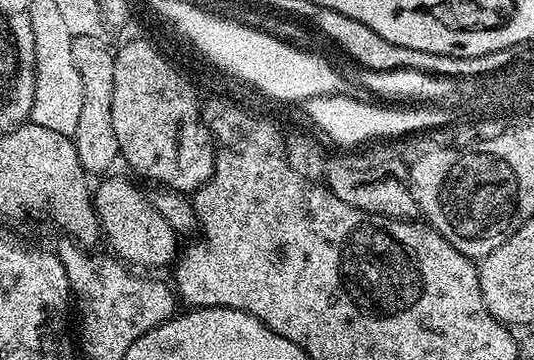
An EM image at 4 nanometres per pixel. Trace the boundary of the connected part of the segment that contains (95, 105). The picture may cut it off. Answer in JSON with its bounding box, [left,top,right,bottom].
[72,36,120,176]

